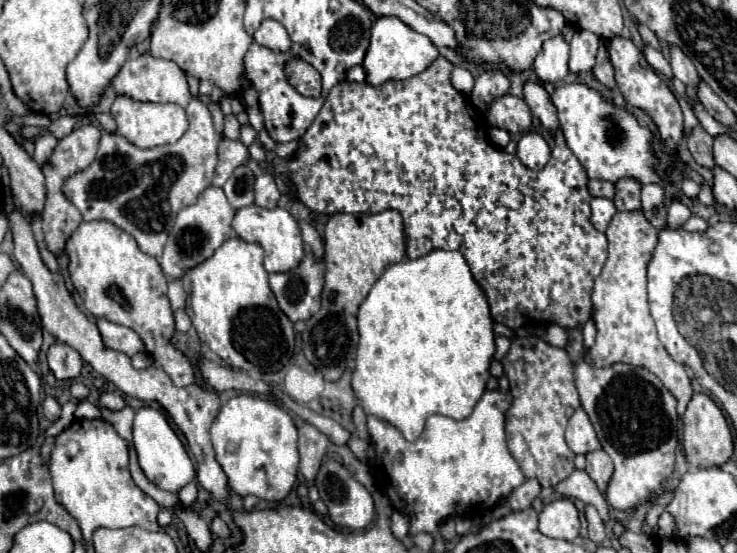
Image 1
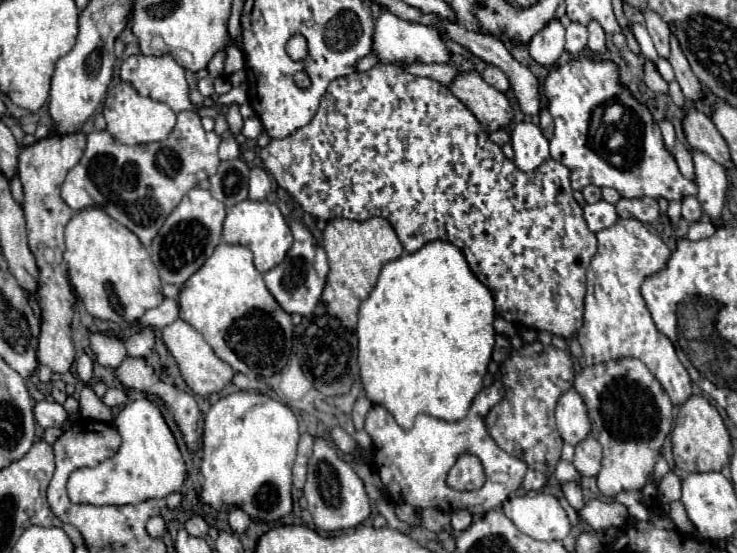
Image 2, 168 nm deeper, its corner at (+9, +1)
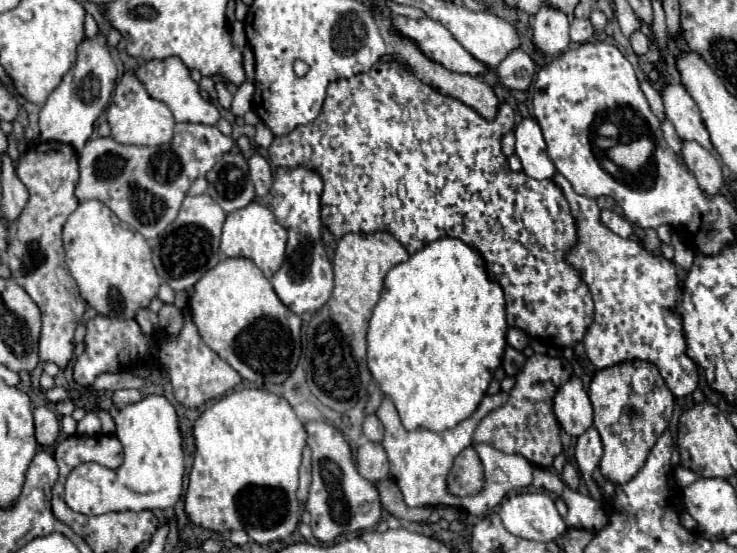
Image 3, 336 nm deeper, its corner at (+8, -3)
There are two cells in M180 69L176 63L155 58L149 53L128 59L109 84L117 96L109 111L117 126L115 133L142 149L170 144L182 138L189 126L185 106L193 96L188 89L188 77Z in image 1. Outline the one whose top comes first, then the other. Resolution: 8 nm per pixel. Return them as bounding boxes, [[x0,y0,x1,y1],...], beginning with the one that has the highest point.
[[109,53,193,108],[109,96,189,149]]

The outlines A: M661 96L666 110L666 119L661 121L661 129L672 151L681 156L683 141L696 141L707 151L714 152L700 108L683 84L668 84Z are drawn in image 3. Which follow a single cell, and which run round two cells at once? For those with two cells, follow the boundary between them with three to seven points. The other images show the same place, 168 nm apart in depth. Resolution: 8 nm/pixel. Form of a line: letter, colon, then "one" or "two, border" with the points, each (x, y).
A: two, border (666, 118), (672, 123), (675, 133), (682, 141)

